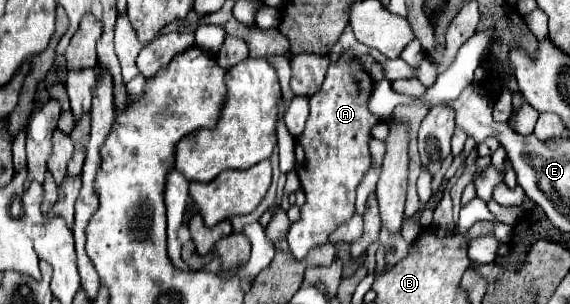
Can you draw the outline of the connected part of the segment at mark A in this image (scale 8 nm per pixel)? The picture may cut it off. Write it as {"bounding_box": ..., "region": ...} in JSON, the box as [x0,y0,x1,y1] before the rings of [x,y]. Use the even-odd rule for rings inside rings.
{"bounding_box":[286,51,381,259],"region":[[[345,51],[329,65],[319,95],[311,97],[311,113],[305,131],[295,139],[295,171],[301,179],[301,189],[305,191],[301,217],[291,225],[286,235],[295,259],[305,259],[311,249],[329,243],[329,235],[353,215],[355,189],[371,167],[371,131],[381,123],[379,117],[369,109],[371,93],[371,75],[351,51]]]}

